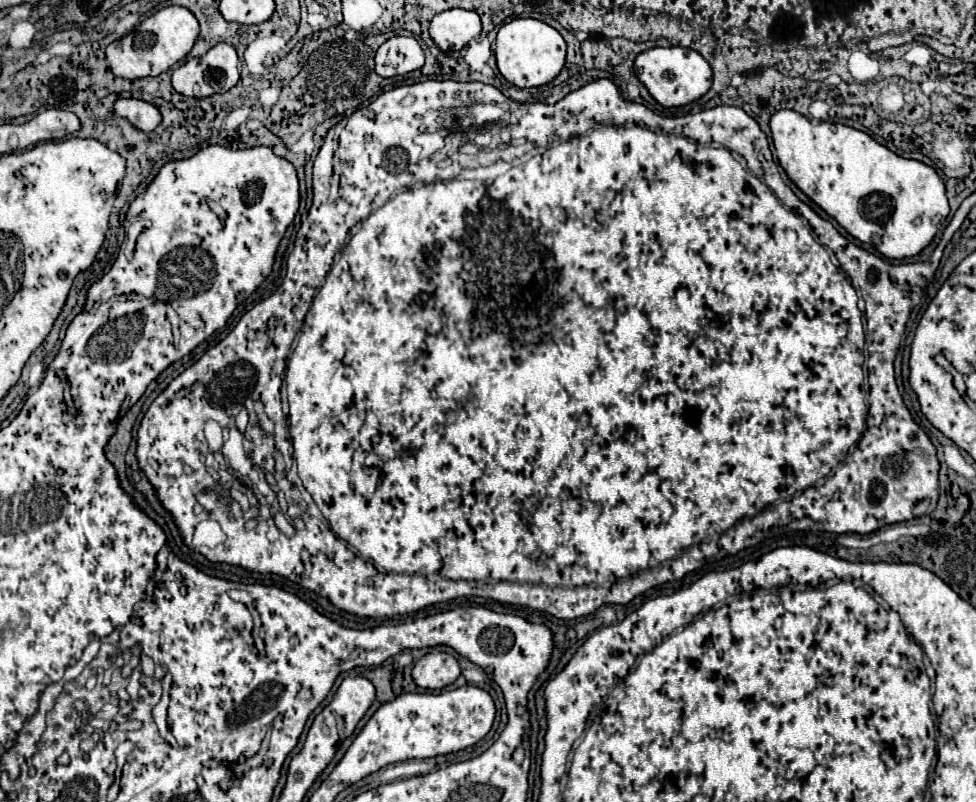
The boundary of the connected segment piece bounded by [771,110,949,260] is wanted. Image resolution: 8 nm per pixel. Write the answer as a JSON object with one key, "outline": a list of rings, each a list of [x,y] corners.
{"outline":[[[779,110],[771,116],[771,136],[779,164],[793,184],[835,218],[853,238],[873,244],[887,258],[901,260],[919,254],[933,240],[939,224],[949,214],[945,184],[937,172],[919,160],[897,156],[889,148],[877,144],[867,132],[845,124],[813,124],[795,110]]]}

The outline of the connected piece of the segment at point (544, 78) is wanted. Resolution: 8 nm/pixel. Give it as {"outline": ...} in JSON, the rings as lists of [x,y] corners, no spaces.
{"outline":[[[517,18],[499,28],[495,56],[499,72],[507,82],[519,88],[543,86],[551,82],[565,64],[565,40],[555,28],[541,20]]]}

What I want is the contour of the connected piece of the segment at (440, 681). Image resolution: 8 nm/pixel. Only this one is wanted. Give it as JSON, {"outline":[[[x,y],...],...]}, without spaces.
{"outline":[[[429,652],[413,666],[413,680],[425,690],[441,690],[461,674],[459,662],[447,652]]]}

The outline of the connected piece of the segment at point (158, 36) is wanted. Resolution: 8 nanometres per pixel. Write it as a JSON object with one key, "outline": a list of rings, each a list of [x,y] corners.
{"outline":[[[165,6],[153,16],[145,18],[133,32],[123,36],[121,40],[115,40],[107,46],[107,60],[115,76],[121,78],[145,78],[145,76],[159,76],[161,72],[167,72],[175,62],[183,60],[195,40],[199,36],[199,22],[183,6]]]}

